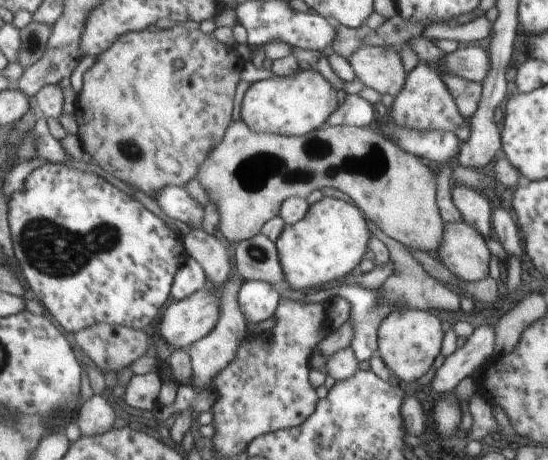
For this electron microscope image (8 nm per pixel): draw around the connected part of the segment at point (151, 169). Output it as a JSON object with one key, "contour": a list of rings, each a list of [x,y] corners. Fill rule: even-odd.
{"contour":[[[183,26],[160,29],[156,32],[141,30],[141,32],[125,32],[121,34],[111,48],[101,52],[93,66],[85,72],[83,76],[83,89],[78,94],[76,113],[77,126],[79,127],[78,137],[81,140],[85,153],[91,156],[95,164],[111,174],[115,178],[133,186],[135,190],[147,194],[147,196],[157,196],[163,186],[186,185],[196,177],[199,166],[207,160],[207,154],[215,144],[219,144],[227,128],[232,124],[233,109],[235,108],[236,88],[241,80],[241,72],[244,67],[243,59],[238,58],[234,53],[234,48],[219,42],[215,34],[205,34],[200,28],[188,29]]]}

